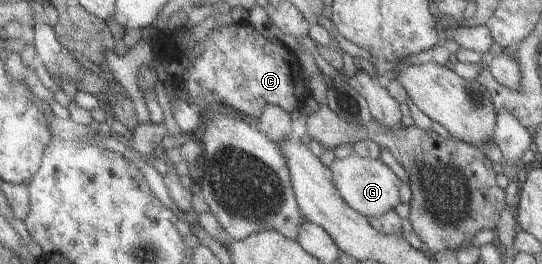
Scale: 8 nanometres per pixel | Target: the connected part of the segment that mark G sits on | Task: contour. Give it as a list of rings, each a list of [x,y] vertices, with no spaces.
[[[351,153],[343,159],[335,157],[328,169],[331,171],[333,185],[341,199],[347,203],[348,207],[368,219],[395,210],[400,203],[399,184],[401,181],[380,159],[363,158]]]

